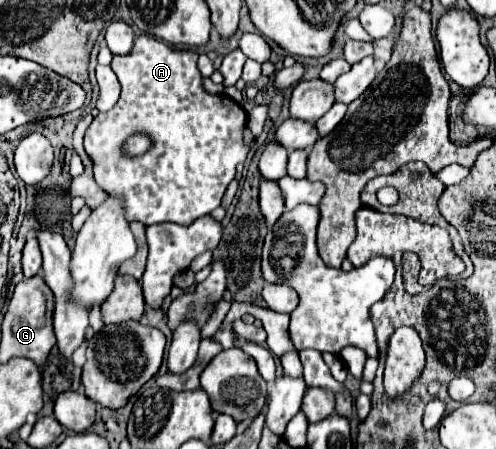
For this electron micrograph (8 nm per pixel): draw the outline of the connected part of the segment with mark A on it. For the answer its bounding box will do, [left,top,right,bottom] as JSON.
[84,35,250,227]

